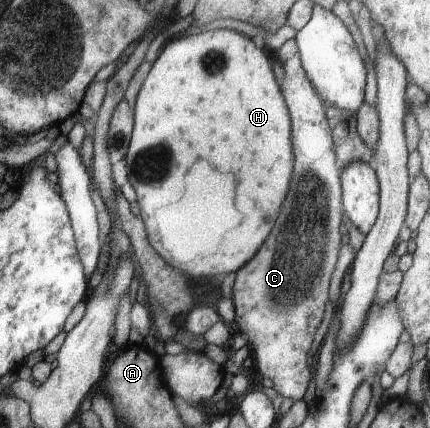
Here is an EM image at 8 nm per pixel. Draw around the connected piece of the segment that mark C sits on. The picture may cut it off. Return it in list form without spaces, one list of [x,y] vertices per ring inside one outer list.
[[[300,68],[294,76],[282,78],[280,90],[287,102],[290,115],[292,151],[295,154],[295,170],[292,170],[290,189],[284,198],[284,206],[280,208],[280,218],[276,218],[276,230],[268,234],[267,240],[253,258],[242,268],[236,270],[236,279],[232,286],[232,303],[234,303],[234,319],[236,332],[245,335],[247,345],[252,349],[252,359],[256,363],[258,373],[269,379],[272,388],[283,398],[292,401],[303,399],[308,382],[310,368],[306,364],[308,348],[312,342],[312,334],[322,320],[324,304],[328,298],[328,280],[334,270],[334,262],[340,248],[340,176],[336,168],[336,156],[330,138],[331,128],[326,123],[322,100],[312,87],[308,76]]]

